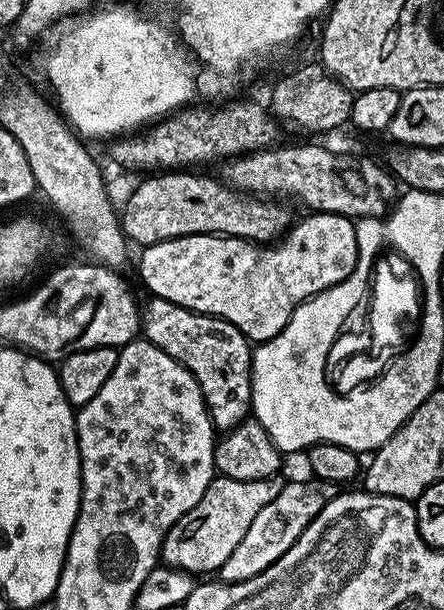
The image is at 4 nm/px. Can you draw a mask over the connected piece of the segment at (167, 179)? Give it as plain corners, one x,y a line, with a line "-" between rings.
161,171
156,175
149,175
146,181
141,181
133,189
133,194
125,201
125,206
120,206
119,216
121,218
121,230
125,232
126,238
130,242
133,241
137,244
137,247
144,247
147,245
154,245
160,241
170,241
176,237
190,237
191,235
199,235
200,233
215,233
222,237
242,237
245,241
255,241
258,243
273,243
278,240
290,228
291,220
289,221
289,209
288,204
285,203
270,203
265,199
258,199
252,195
246,195
237,192
235,189
229,188
224,181
218,179
216,176
213,177
200,177
200,172
197,171

